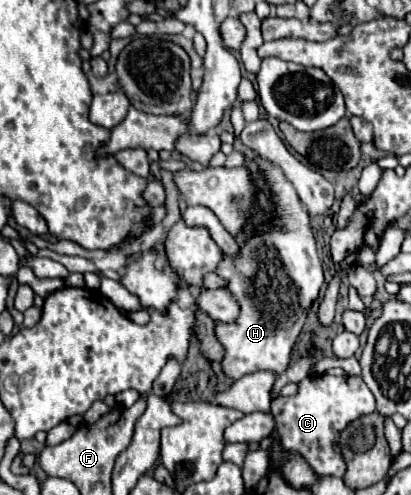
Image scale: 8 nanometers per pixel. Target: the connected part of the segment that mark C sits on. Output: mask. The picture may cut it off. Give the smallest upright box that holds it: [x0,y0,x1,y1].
[272,374,376,478]

